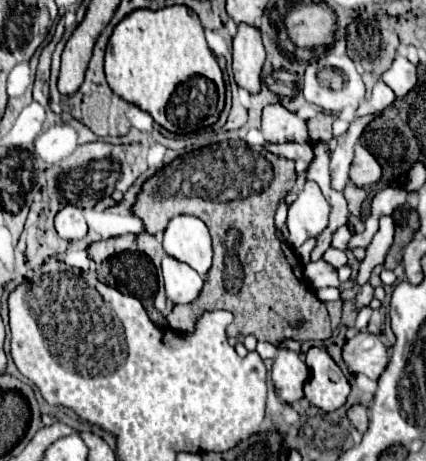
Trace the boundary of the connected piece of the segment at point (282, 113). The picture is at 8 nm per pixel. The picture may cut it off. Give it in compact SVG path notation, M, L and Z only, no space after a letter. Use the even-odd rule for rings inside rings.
M282 103L264 107L260 131L268 143L310 143L306 121L288 111Z

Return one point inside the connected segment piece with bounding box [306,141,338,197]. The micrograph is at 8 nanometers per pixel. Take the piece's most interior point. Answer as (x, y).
(319, 170)

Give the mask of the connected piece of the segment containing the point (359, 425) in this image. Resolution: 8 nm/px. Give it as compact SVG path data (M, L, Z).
M356 403L356 405L352 405L352 407L348 409L348 419L350 419L350 423L352 423L360 433L364 433L364 431L366 431L366 425L368 425L368 409L366 409L364 405Z

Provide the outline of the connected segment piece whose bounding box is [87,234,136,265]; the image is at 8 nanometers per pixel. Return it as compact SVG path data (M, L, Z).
M126 234L107 240L92 243L88 247L88 255L97 265L109 260L124 251L136 250L136 236Z

